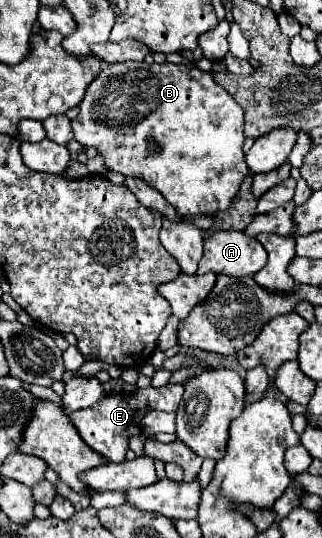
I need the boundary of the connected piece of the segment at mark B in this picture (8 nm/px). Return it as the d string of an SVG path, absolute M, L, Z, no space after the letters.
M125 61L125 63L105 65L103 71L99 73L99 77L87 87L85 99L81 101L79 109L81 109L81 113L71 121L75 139L81 145L85 145L85 147L95 147L105 157L105 167L107 169L119 171L123 175L133 175L133 177L145 179L149 185L153 185L157 191L163 193L163 197L177 209L177 213L181 217L213 215L217 211L225 211L233 203L233 199L237 197L243 179L251 173L247 163L245 163L245 155L243 155L243 143L245 143L245 135L243 135L243 109L233 101L233 97L229 93L225 93L213 81L213 75L207 73L207 71L199 71L199 69L187 67L187 65L173 65L173 63L163 63L163 65L153 63L153 65L147 65L145 61Z

